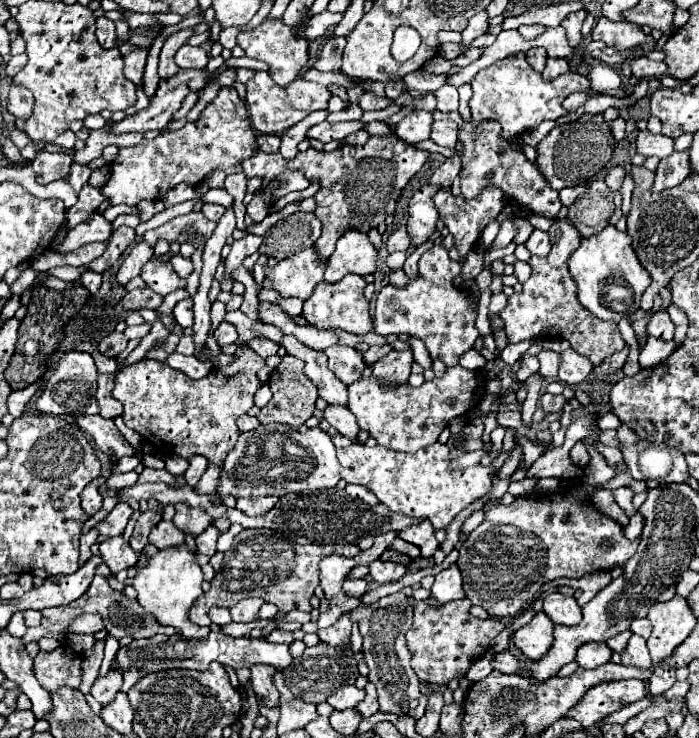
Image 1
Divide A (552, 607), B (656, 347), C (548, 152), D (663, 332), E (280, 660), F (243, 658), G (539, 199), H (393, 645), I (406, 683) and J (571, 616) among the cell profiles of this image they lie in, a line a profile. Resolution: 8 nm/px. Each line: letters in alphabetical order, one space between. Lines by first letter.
A J
B
C
D
E F
G
H I

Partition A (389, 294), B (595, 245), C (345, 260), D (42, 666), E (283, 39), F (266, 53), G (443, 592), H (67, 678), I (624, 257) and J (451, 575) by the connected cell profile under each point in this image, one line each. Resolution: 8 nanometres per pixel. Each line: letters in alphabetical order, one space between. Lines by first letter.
A
B I
C
D H
E F
G J

